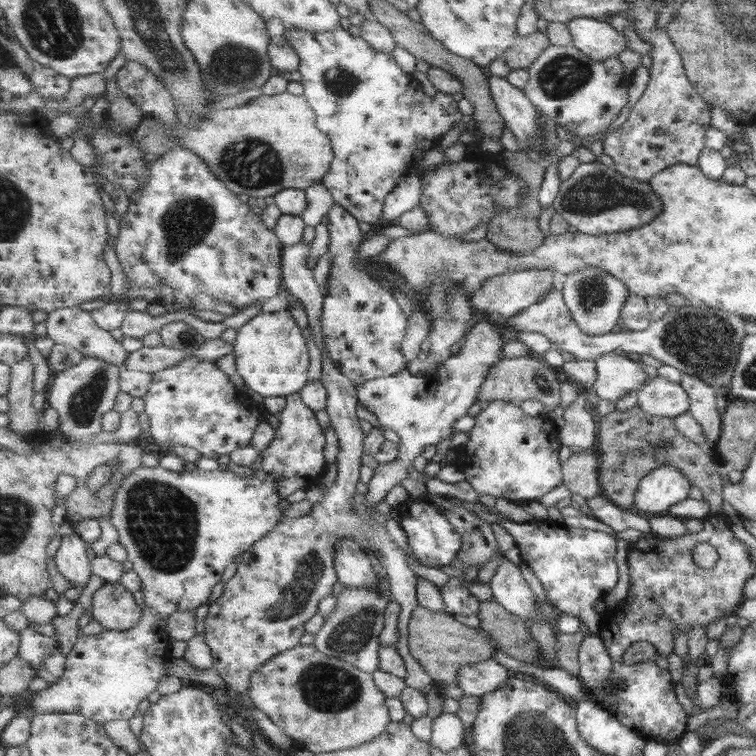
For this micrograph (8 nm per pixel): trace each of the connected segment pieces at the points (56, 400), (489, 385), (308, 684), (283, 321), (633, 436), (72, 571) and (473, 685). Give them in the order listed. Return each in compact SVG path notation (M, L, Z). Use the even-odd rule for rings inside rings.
M84 357L75 366L58 372L47 390L48 404L58 411L61 419L60 430L68 441L90 443L97 435L103 434L104 414L115 408L121 392L121 366L101 358Z
M529 355L522 357L515 357L511 359L503 359L499 361L496 365L490 368L488 377L483 383L480 394L481 406L486 406L495 400L505 400L507 402L520 403L527 400L540 400L546 406L546 412L553 410L555 406L560 406L561 404L561 382L562 374L559 370L553 369L551 366L547 365L544 360L542 360L537 355Z
M314 644L286 650L258 668L252 674L250 695L256 708L266 713L293 740L294 750L307 750L315 755L365 745L385 733L392 721L386 694L374 681L374 673L359 670L350 662L323 654Z
M289 308L259 313L237 331L236 367L246 386L264 398L299 393L309 382L309 350L301 327Z
M637 404L631 409L617 410L599 419L601 447L599 484L603 495L616 506L630 511L635 507L639 482L659 466L673 466L701 492L709 506L709 514L724 516L721 510L723 481L719 477L719 459L707 454L702 445L691 442L678 433L673 418L651 416ZM621 446L621 448L619 448Z
M78 533L62 537L54 560L58 572L69 580L73 587L87 586L92 579L87 543Z
M491 658L462 666L459 669L458 686L467 695L482 697L501 688L510 678L509 669Z

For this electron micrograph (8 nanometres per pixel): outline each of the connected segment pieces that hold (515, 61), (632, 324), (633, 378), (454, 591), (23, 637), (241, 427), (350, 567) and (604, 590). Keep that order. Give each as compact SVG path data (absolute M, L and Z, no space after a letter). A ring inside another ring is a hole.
M537 32L527 37L519 37L518 44L507 50L503 59L511 70L529 70L549 46L552 46L550 38L543 32Z
M631 293L622 310L622 320L631 330L647 330L652 322L659 320L670 307L665 299Z
M604 354L596 361L596 394L609 403L617 403L632 390L638 390L648 380L645 370L626 354Z
M451 577L440 589L445 602L445 613L452 615L459 622L480 628L481 602L467 587L461 586L461 578Z
M32 625L25 627L20 633L20 651L18 654L29 661L39 671L44 660L56 649L60 648L59 639L36 631Z
M189 356L175 366L160 370L153 375L150 389L144 396L146 414L150 420L148 433L163 449L190 446L206 457L217 459L223 454L229 455L238 448L252 444L255 431L264 419L264 408L250 398L247 393L237 389L229 380L229 375L223 372L215 361L201 361L199 358Z
M343 537L335 543L335 553L338 582L344 587L361 589L378 586L378 572L370 556L359 547L359 543Z
M511 520L497 521L515 538L520 556L543 584L547 598L560 613L577 616L592 634L599 634L604 616L595 611L599 602L619 582L617 568L617 540L607 532L567 528L561 521L531 521L518 523Z

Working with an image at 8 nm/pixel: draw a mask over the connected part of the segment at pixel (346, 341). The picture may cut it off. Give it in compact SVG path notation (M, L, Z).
M335 203L328 214L328 227L332 268L322 316L323 334L331 358L358 388L365 381L394 375L408 368L409 362L402 351L408 319L387 285L380 278L371 277L356 262L357 249L365 236L359 228L358 218Z

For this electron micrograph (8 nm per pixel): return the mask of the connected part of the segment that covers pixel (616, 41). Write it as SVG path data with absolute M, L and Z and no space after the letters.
M588 17L575 18L568 24L573 36L573 45L593 61L607 61L618 57L627 48L624 32L603 20Z

